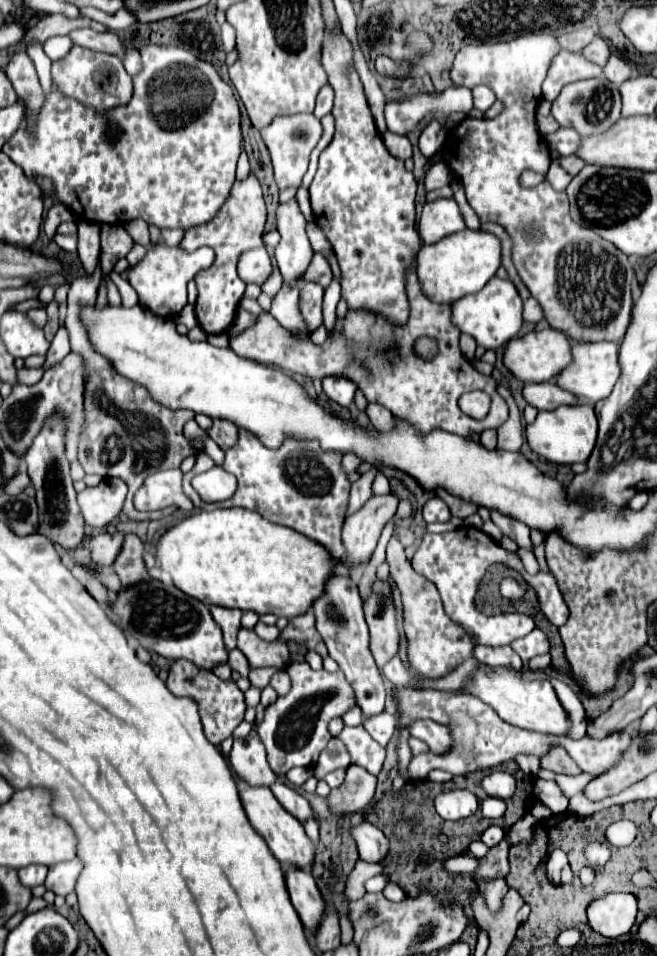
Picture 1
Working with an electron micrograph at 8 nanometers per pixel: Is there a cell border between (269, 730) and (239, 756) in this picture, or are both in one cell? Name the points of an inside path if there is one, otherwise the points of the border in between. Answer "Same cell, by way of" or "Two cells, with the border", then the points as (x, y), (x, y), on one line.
Two cells, with the border (256, 726), (267, 753), (268, 763), (278, 776)

